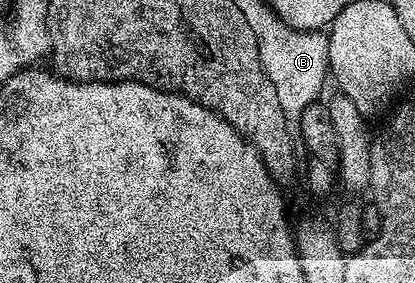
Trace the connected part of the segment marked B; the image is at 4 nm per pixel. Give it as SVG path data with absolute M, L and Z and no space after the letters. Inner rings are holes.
M287 27L281 30L280 45L272 37L259 42L260 62L270 83L276 88L278 107L282 107L285 117L296 119L302 111L306 111L306 107L321 100L324 80L329 80L328 35L324 31L301 31Z

